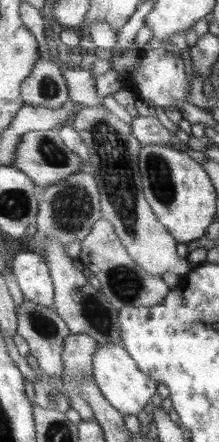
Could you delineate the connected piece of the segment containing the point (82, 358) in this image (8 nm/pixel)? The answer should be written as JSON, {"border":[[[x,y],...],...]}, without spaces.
{"border":[[[68,333],[62,343],[60,358],[62,359],[62,374],[64,390],[68,395],[67,403],[69,408],[76,410],[79,417],[84,420],[93,418],[90,405],[78,394],[76,388],[79,378],[92,376],[92,355],[94,354],[97,342],[87,334]]]}

